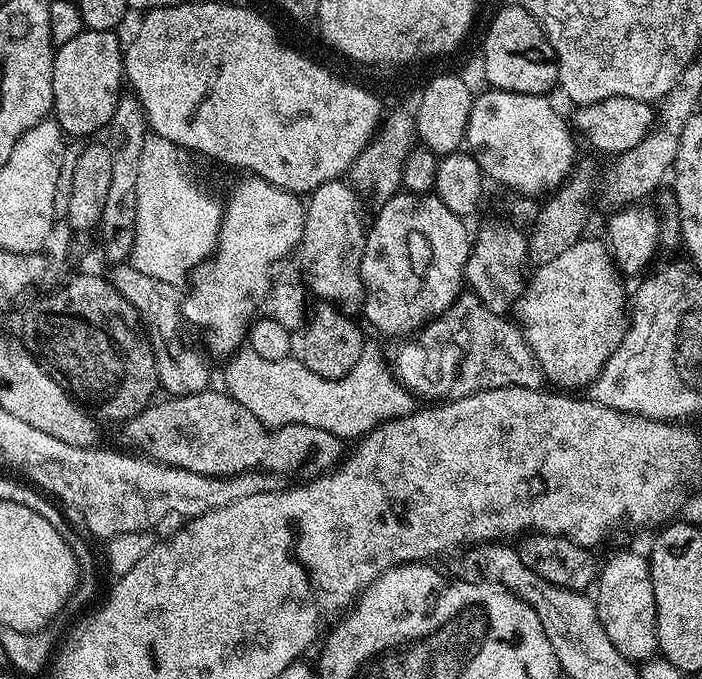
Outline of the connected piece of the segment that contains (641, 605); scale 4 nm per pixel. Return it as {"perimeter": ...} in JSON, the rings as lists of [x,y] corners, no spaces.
{"perimeter":[[[616,552],[608,561],[603,561],[598,572],[598,583],[594,588],[594,603],[596,617],[600,619],[600,625],[606,630],[610,642],[627,660],[643,662],[653,659],[657,655],[656,647],[656,599],[654,598],[654,586],[652,585],[652,569],[649,561],[644,560],[636,552]]]}

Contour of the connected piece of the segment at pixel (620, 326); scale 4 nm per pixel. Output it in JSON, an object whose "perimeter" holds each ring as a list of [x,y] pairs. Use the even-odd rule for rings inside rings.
{"perimeter":[[[581,238],[577,244],[570,246],[570,250],[566,250],[558,258],[554,258],[554,262],[546,262],[539,265],[535,269],[536,272],[527,281],[524,292],[521,294],[519,300],[514,307],[514,316],[518,321],[519,327],[522,329],[524,338],[528,345],[532,348],[532,353],[538,358],[538,362],[544,370],[545,377],[555,376],[553,385],[556,385],[562,390],[584,390],[592,381],[598,378],[598,374],[606,366],[606,362],[614,354],[614,350],[618,350],[618,346],[622,342],[624,332],[628,328],[629,317],[626,315],[626,296],[624,300],[624,284],[621,273],[618,271],[611,251],[603,239],[588,240],[589,238]]]}

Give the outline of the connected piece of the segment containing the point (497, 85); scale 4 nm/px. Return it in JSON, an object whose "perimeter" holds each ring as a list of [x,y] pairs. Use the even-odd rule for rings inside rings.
{"perimeter":[[[519,6],[504,8],[488,24],[488,33],[484,36],[484,49],[482,55],[485,58],[486,78],[493,89],[514,94],[530,94],[531,96],[543,96],[551,93],[551,88],[557,87],[560,79],[560,70],[556,66],[556,55],[542,30],[542,26],[535,18]]]}

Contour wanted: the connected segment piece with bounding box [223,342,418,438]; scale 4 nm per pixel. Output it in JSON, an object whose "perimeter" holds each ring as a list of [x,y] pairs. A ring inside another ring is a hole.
{"perimeter":[[[370,342],[363,345],[357,364],[337,380],[319,377],[300,358],[287,356],[278,362],[266,362],[247,346],[237,352],[240,353],[224,368],[223,387],[268,429],[280,428],[283,424],[305,424],[346,438],[344,428],[365,428],[373,432],[387,420],[408,416],[418,408],[417,397],[397,379],[379,346]]]}

